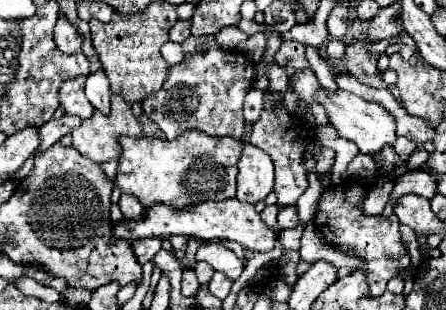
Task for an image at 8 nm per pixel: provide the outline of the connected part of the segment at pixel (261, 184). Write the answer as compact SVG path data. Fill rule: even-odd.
M242 143L242 155L238 161L238 193L236 197L246 203L266 199L274 187L274 163L272 159L252 143Z

